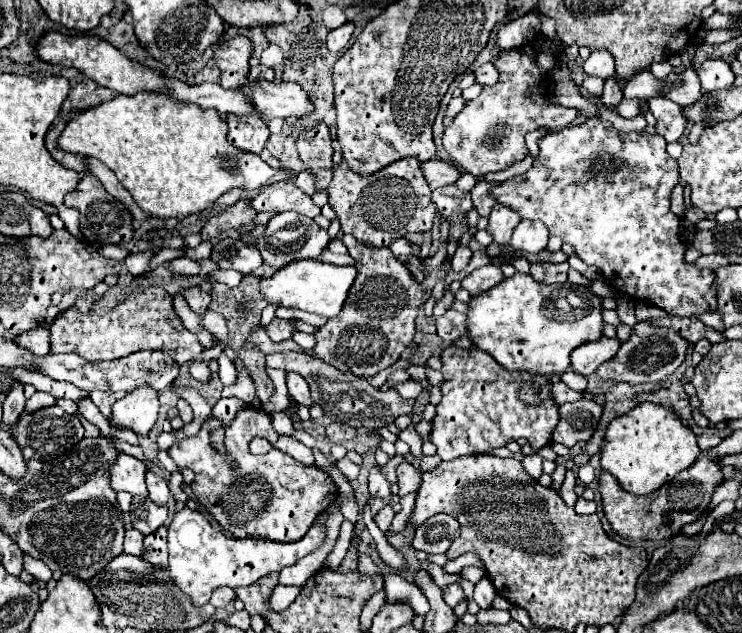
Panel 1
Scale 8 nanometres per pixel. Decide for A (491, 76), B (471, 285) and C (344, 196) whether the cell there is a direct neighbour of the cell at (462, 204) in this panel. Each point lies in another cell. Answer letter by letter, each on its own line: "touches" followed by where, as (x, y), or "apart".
A: apart
B: apart
C: touches (433, 202)

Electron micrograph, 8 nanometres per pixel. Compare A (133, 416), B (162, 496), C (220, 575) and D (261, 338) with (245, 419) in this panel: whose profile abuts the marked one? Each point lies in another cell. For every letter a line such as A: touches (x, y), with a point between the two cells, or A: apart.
A: apart
B: apart
C: touches (275, 540)
D: apart

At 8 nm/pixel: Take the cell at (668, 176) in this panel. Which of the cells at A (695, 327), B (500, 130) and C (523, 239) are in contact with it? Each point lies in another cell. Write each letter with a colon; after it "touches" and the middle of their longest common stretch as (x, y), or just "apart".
A: touches (680, 316)
B: touches (561, 128)
C: touches (539, 221)

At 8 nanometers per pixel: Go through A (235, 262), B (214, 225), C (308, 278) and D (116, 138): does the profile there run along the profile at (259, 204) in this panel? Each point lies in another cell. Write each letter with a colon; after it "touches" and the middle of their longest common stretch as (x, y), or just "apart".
A: apart
B: touches (251, 206)
C: apart
D: touches (260, 189)

